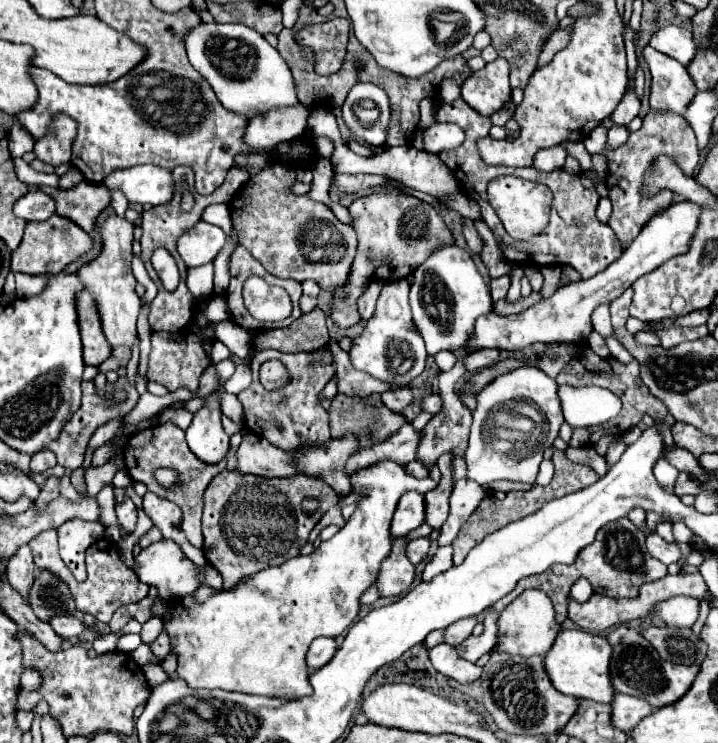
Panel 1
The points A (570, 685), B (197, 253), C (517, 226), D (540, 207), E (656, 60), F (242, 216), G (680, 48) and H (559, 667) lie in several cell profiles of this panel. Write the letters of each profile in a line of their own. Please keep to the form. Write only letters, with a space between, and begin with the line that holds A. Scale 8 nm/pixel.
A H
B
C D
E
F
G

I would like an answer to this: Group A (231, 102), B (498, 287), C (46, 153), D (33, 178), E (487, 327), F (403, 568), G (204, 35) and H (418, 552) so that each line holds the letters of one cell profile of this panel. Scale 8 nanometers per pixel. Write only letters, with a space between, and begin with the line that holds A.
A G
B
C
D
E
F
H

